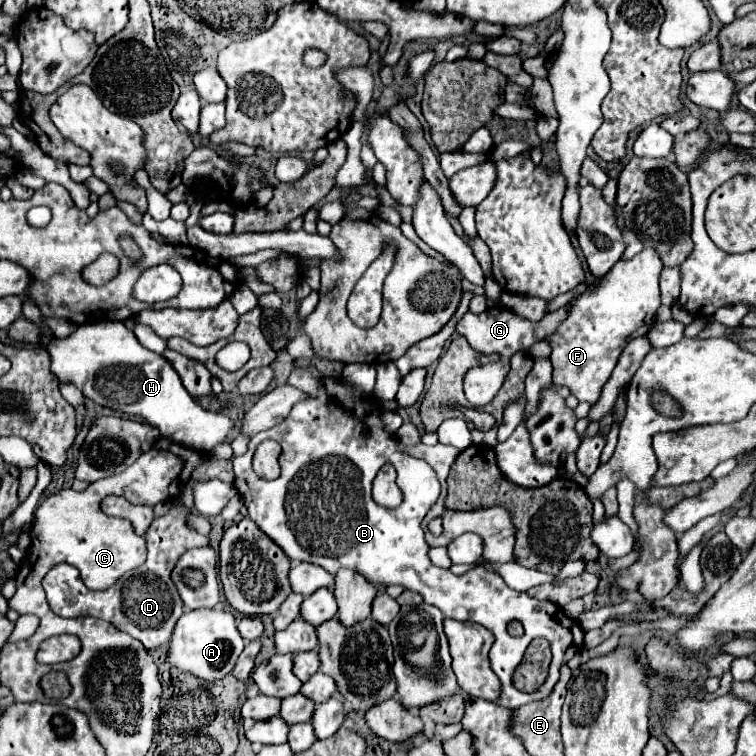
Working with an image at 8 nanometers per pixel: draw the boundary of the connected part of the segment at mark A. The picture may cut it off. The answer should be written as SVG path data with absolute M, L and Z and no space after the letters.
M196 609L196 611L186 611L178 619L166 657L172 667L184 673L196 675L204 681L218 681L232 671L242 649L244 649L244 639L236 629L236 619L230 611Z

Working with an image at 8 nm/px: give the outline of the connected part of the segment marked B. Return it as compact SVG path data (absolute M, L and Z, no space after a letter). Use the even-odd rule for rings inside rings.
M294 371L288 377L288 383L302 389L304 393L308 393L310 399L296 403L292 413L280 425L276 425L268 431L256 433L250 439L248 451L244 455L232 459L234 461L234 475L236 475L234 487L238 489L240 497L244 499L244 505L248 507L250 519L294 563L302 563L302 561L314 563L314 565L324 567L332 575L336 575L338 569L352 569L356 573L364 575L364 579L376 587L402 585L410 591L420 593L426 603L436 605L444 613L444 617L460 619L460 621L476 621L478 625L486 627L494 635L494 645L490 649L490 667L502 683L500 697L496 701L500 707L514 709L514 707L520 707L524 703L544 699L548 693L552 693L552 687L558 681L560 665L564 665L568 661L568 649L574 645L576 633L578 633L578 649L584 645L586 631L582 629L582 625L578 625L578 621L568 619L566 613L560 609L560 605L550 603L550 601L538 601L538 599L530 597L528 593L520 593L520 591L510 589L498 573L484 569L480 563L476 563L470 571L466 571L462 575L454 575L448 569L436 567L426 555L430 547L424 539L424 529L422 529L422 521L424 521L426 513L432 509L432 505L440 497L440 481L436 477L436 471L426 461L420 461L420 459L410 457L406 453L400 453L396 449L396 437L382 431L380 407L378 407L376 399L362 399L342 379L314 379L310 373L304 373L304 371ZM264 439L274 439L282 445L282 455L280 455L282 473L274 481L258 481L258 475L254 475L254 469L252 469L254 447ZM384 463L396 465L398 487L404 493L402 503L394 509L386 509L386 507L376 505L372 501L372 493L370 493L378 465L384 465ZM512 619L518 619L524 625L524 635L518 639L510 637L506 631L506 625ZM536 637L546 637L550 641L552 663L550 663L548 677L540 685L540 689L536 689L532 693L524 693L524 691L518 691L514 687L512 675L514 675L516 667L520 665L526 647Z

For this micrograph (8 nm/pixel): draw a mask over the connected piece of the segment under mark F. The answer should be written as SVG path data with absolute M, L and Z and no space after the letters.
M646 247L632 259L620 259L596 287L592 283L588 293L570 303L568 317L560 323L560 329L546 337L552 347L550 361L554 365L556 385L568 385L578 401L592 405L598 401L624 345L634 337L646 335L654 325L656 309L660 307L658 277L662 267L656 249Z

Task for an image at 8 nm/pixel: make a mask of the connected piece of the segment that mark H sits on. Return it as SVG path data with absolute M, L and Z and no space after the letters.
M104 319L98 323L84 323L66 339L54 337L48 343L48 353L52 357L52 371L60 381L72 381L84 397L102 407L140 415L146 423L160 429L160 437L190 449L212 451L216 445L230 441L238 429L230 417L196 405L170 361L142 347L122 321Z

